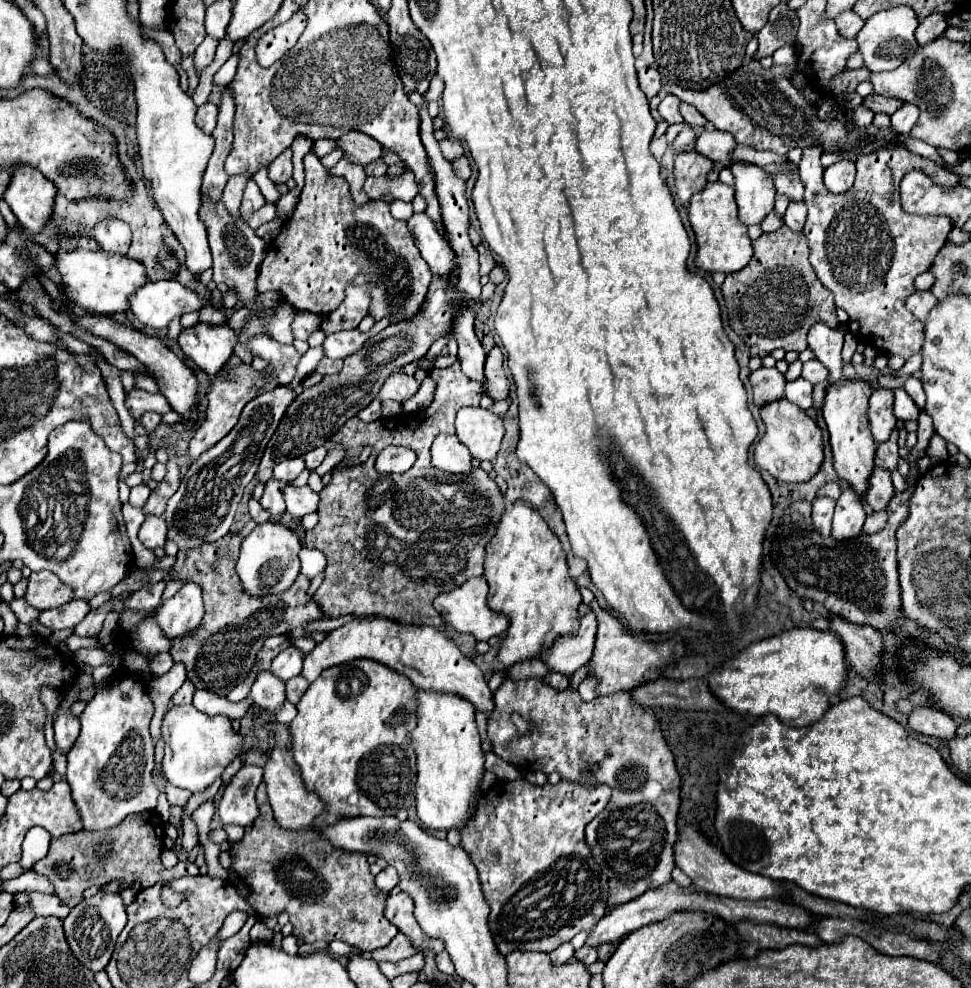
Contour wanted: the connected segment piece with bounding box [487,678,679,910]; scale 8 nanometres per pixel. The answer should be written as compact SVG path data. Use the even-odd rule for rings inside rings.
M505 678L505 682L499 686L499 690L495 692L495 710L489 718L489 724L487 724L487 732L489 732L489 740L493 744L493 752L503 758L505 762L517 766L517 768L523 768L523 770L541 770L543 774L551 774L551 772L557 772L561 774L561 780L569 780L569 782L575 782L575 784L581 784L581 786L587 786L587 788L595 788L599 784L607 784L611 786L613 790L613 796L611 796L611 802L607 804L607 808L603 812L599 812L589 824L587 824L587 844L591 848L591 854L593 854L593 860L601 866L601 870L607 874L609 878L609 898L607 898L607 908L611 910L613 906L617 904L625 904L625 902L631 902L633 898L639 898L641 894L645 894L647 890L651 888L659 888L663 884L667 884L671 880L671 870L673 870L673 844L677 840L677 812L679 812L679 774L677 774L677 768L675 768L675 760L673 760L673 752L669 750L663 734L661 734L661 728L659 728L659 722L653 714L651 708L641 708L641 706L633 706L631 698L629 698L629 692L617 692L617 694L609 694L609 696L597 696L593 698L591 702L583 702L581 696L577 692L569 692L569 690L563 690L563 692L557 692L553 690L549 684L541 682L539 678L529 678L529 680L511 680L511 678ZM513 714L519 714L523 720L529 722L529 734L519 734L517 726L513 724L511 716Z

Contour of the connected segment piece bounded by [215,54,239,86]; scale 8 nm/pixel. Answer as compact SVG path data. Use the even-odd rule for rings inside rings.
M231 54L231 58L219 68L219 72L215 74L215 84L219 86L227 86L233 76L235 76L235 70L237 70L237 64L239 64L239 54Z

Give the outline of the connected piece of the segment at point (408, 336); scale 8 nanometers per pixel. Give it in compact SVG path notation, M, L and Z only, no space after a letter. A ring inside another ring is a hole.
M433 276L425 306L423 306L421 314L417 318L413 318L413 322L399 322L399 324L387 326L377 336L369 338L359 352L347 356L345 366L339 374L325 376L319 384L303 390L291 402L291 406L287 408L285 416L281 418L273 438L269 440L267 450L265 450L259 470L257 470L257 480L261 480L265 484L271 478L273 466L277 462L281 462L285 458L303 456L305 452L325 444L345 424L345 420L357 416L359 410L363 410L377 396L379 388L383 386L383 382L389 374L397 372L399 368L403 368L409 362L421 360L427 354L429 346L439 336L449 332L449 326L453 320L453 304L457 300L459 302L467 300L469 304L473 304L473 300L469 300L467 294L463 294L459 290L449 290L443 278Z

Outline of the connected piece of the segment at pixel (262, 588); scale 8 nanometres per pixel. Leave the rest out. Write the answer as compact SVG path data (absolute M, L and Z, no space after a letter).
M277 522L277 524L261 524L255 526L255 530L243 540L241 554L237 560L237 574L243 582L245 592L253 596L267 596L267 594L279 594L287 590L295 578L299 576L299 554L301 542L295 530L289 526Z

